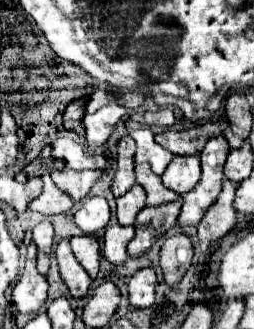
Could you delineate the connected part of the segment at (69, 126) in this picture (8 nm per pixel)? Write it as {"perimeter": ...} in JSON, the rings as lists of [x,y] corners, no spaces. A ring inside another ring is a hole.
{"perimeter":[[[80,98],[80,100],[70,102],[64,110],[64,128],[70,132],[76,132],[78,136],[84,136],[84,126],[82,126],[84,108],[86,108],[86,100]]]}

